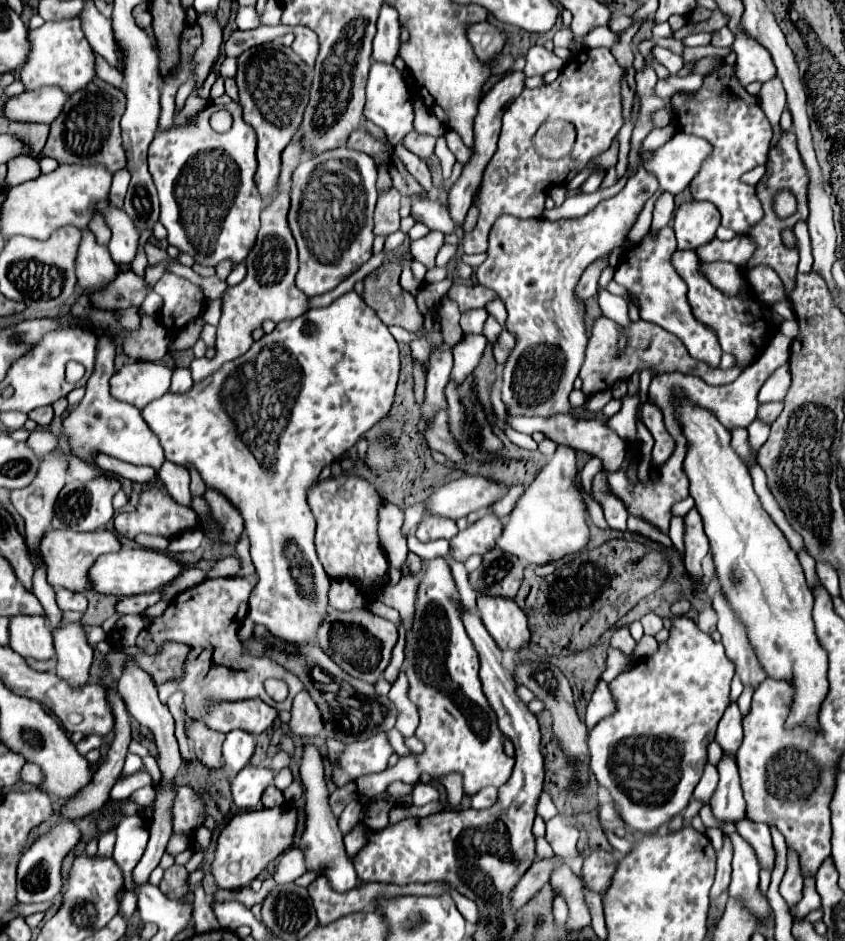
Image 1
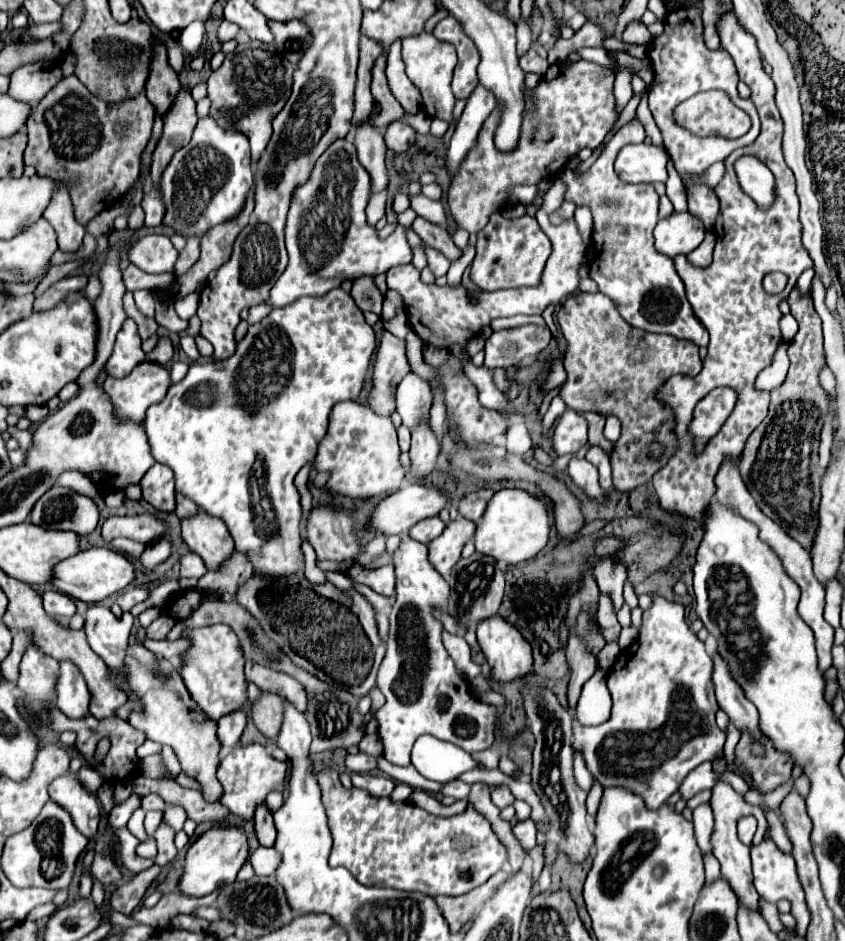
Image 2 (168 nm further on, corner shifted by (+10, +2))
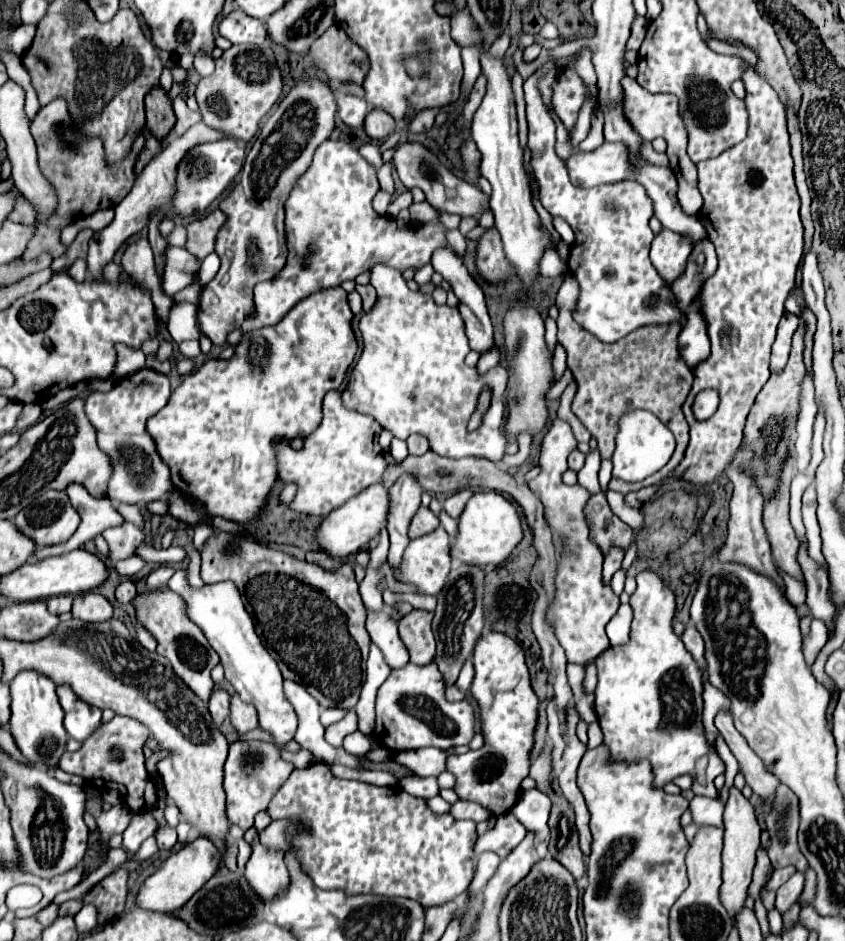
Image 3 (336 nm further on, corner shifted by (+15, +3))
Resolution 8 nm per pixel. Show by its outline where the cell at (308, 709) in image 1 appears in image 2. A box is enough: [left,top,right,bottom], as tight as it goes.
[249,693,283,739]

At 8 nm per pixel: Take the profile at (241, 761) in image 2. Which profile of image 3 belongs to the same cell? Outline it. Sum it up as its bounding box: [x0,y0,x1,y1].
[224,740,294,830]

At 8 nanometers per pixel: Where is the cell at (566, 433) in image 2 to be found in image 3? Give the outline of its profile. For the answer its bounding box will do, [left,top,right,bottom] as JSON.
[528,418,620,664]

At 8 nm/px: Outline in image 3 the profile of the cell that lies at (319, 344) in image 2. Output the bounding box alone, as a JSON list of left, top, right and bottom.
[146,286,358,524]

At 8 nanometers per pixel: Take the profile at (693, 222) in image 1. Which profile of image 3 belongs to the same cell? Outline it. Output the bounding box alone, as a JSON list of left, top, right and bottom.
[650,228,694,282]

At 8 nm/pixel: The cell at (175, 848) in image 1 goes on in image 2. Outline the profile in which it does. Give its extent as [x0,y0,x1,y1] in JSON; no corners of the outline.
[165,807,187,831]

